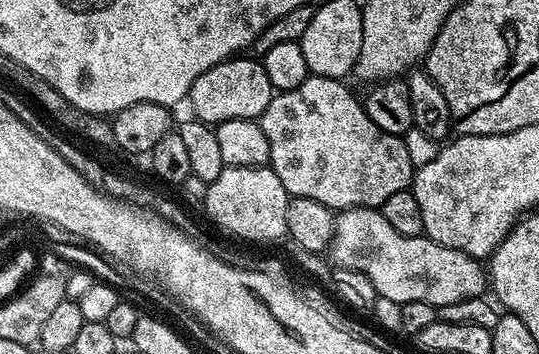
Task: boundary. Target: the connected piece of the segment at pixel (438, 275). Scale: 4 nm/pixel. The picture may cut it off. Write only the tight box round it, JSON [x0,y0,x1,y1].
[329,207,485,309]

